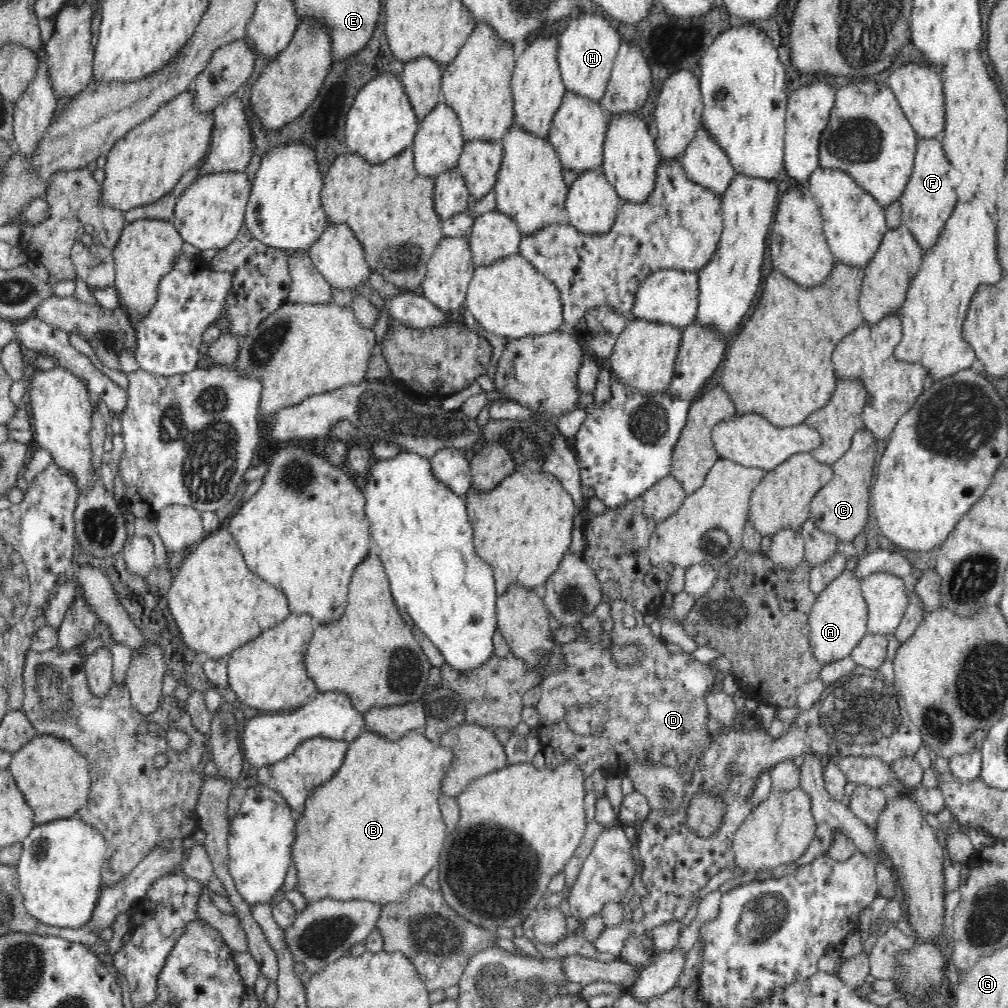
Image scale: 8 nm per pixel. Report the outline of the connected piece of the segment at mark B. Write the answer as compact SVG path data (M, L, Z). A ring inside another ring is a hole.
M365 731L357 739L348 743L344 762L335 776L320 784L318 788L312 791L308 796L301 817L295 825L295 838L291 844L291 861L294 862L294 868L297 870L298 882L295 888L300 891L308 904L322 900L324 898L332 898L332 900L367 900L372 904L394 904L400 900L406 900L408 892L414 886L419 886L423 878L434 868L439 865L440 851L445 843L446 825L444 824L442 813L439 807L439 798L442 794L441 786L444 776L449 772L453 761L453 752L451 747L442 744L434 744L428 740L422 732L411 731L404 736L400 736L398 740L388 740L375 732Z

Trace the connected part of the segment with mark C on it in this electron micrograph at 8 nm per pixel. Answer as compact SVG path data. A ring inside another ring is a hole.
M861 427L852 438L848 452L832 465L833 475L814 496L809 508L811 518L818 530L830 533L842 542L852 542L856 536L867 530L870 478L874 474L874 464L878 456L877 439Z

